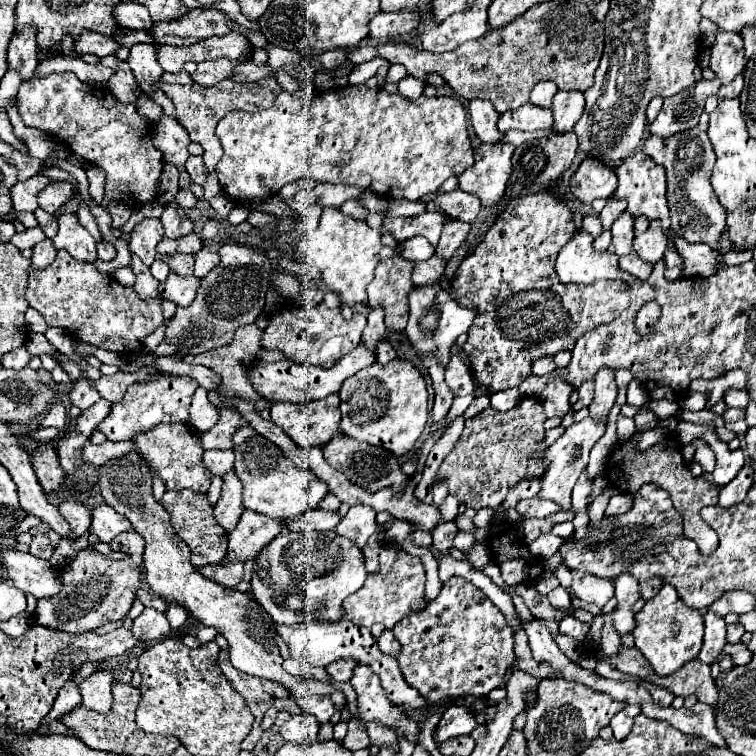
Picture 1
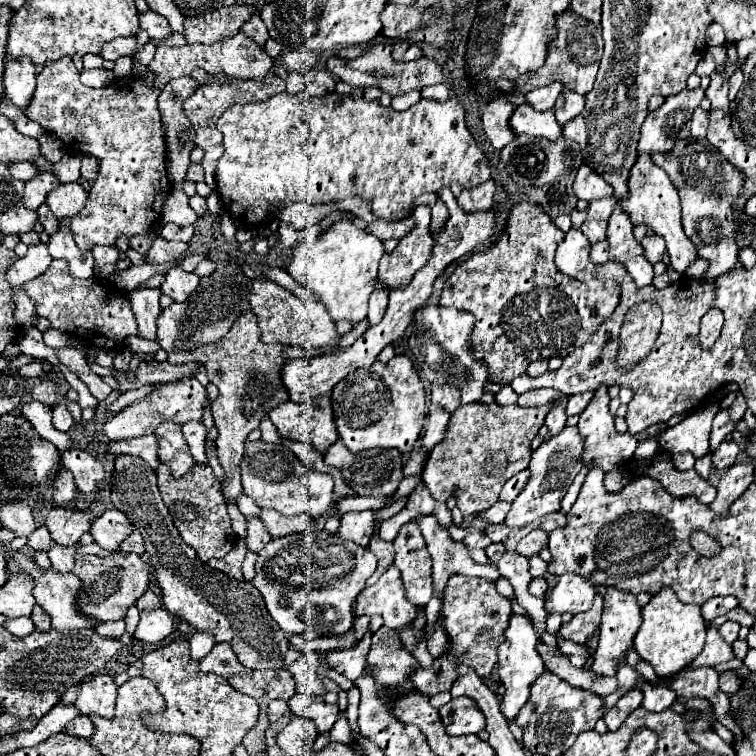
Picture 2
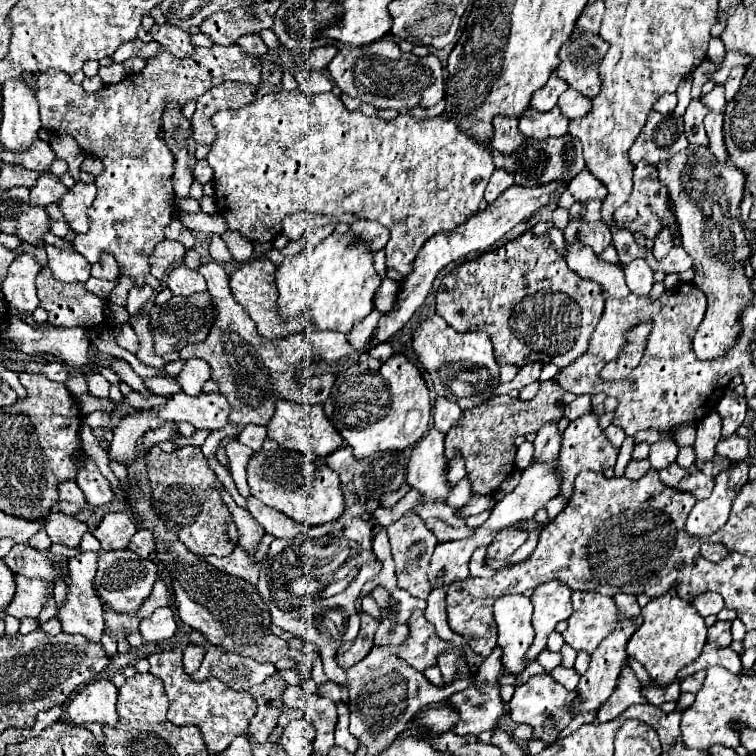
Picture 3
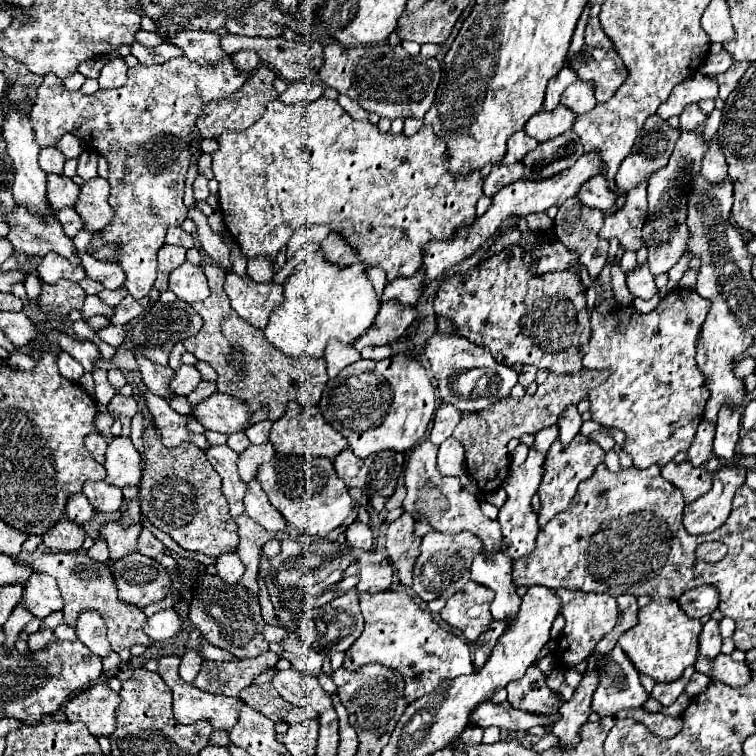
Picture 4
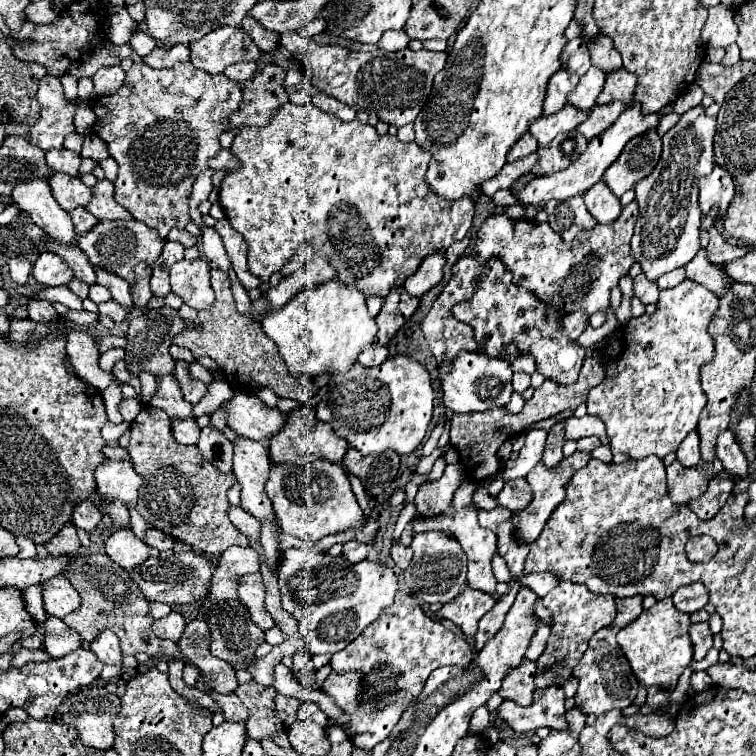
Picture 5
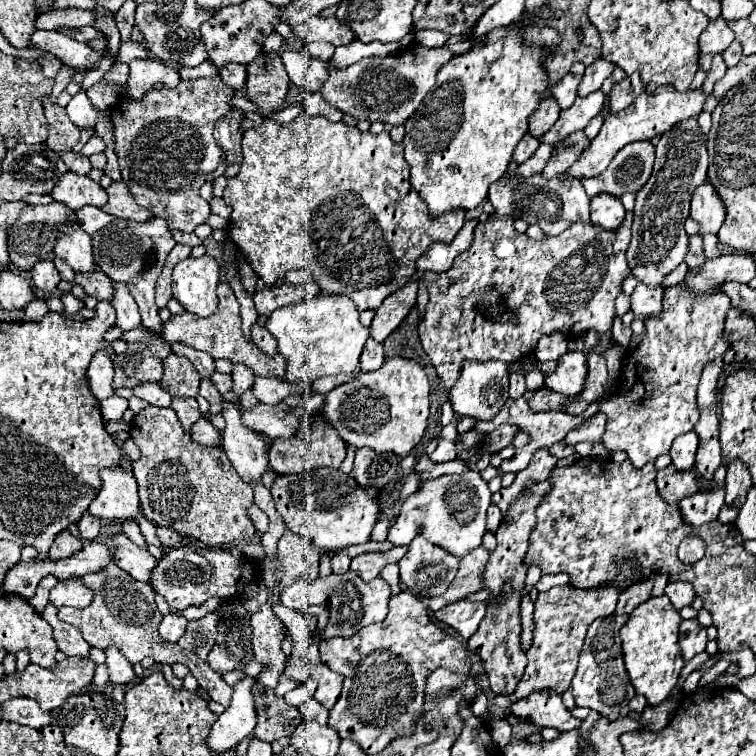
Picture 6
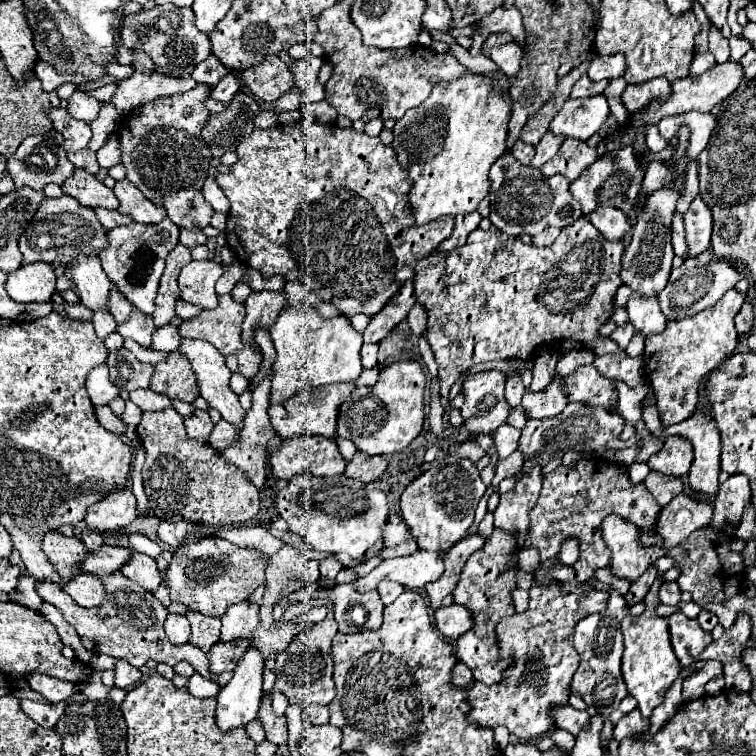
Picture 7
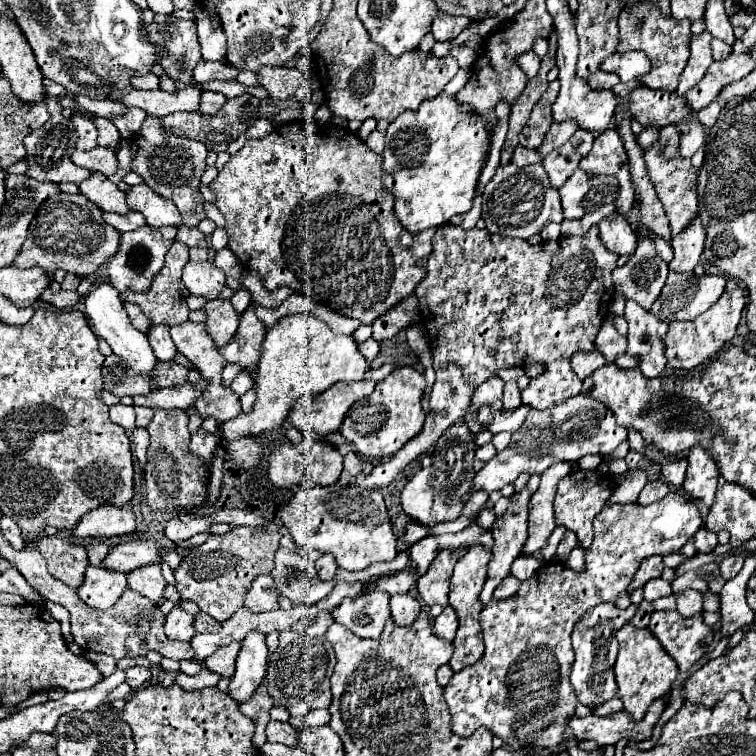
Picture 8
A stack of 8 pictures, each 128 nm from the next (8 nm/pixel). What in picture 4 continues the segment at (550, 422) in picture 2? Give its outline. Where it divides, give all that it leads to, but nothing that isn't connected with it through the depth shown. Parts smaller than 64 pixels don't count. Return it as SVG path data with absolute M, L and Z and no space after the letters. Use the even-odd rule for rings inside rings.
M530 448L530 454L528 454L526 462L522 466L518 466L518 468L510 468L508 478L502 484L504 490L506 490L506 494L508 494L508 500L500 508L498 522L500 522L502 534L504 534L504 550L502 552L508 554L512 558L512 562L518 562L520 558L526 558L528 554L532 554L532 550L536 546L536 534L540 532L540 528L538 528L536 512L532 512L532 508L530 508L530 500L536 494L540 478L544 474L544 470L542 470L544 458L546 458L544 454L540 454L534 448Z

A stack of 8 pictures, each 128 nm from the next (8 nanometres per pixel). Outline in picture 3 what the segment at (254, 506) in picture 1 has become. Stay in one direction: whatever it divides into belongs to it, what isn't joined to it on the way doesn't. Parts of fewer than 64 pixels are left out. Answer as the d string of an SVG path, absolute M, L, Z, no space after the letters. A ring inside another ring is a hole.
M284 448L262 452L248 462L248 486L266 506L284 512L302 526L322 526L334 522L346 510L338 474L316 456L304 456Z

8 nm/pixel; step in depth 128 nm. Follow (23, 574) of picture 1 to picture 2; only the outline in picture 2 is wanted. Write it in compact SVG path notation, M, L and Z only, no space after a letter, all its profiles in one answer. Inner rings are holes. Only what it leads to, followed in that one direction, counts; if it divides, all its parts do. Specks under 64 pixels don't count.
M16 554L14 558L16 558L20 572L28 572L30 576L34 576L36 586L34 586L32 594L34 594L36 602L50 614L52 628L56 628L56 630L76 630L76 628L96 628L100 624L96 620L90 620L86 614L80 614L80 610L76 610L76 594L80 590L80 580L76 578L76 574L72 574L72 572L58 574L52 568L48 572L42 572L40 566L32 558L26 558L24 554Z

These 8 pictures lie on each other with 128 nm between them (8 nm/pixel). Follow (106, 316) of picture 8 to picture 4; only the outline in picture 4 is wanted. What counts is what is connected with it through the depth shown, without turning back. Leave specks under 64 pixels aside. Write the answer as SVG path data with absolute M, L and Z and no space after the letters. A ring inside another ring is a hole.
M10 108L8 114L6 114L2 138L8 144L8 154L10 154L12 162L14 162L14 170L16 170L16 178L14 178L14 186L12 186L14 202L18 206L24 206L24 208L32 210L32 214L36 214L42 220L56 218L56 212L46 202L46 174L44 174L44 170L40 170L40 164L38 164L40 146L36 146L28 114L24 114L24 112L16 110L16 108Z

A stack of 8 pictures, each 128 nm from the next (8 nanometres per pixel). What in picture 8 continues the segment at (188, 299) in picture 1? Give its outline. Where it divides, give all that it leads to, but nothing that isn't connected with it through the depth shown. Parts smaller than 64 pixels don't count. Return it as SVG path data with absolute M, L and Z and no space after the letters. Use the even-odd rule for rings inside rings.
M188 262L184 266L182 282L194 296L204 296L206 300L218 298L220 290L226 286L224 272L214 266L214 262Z

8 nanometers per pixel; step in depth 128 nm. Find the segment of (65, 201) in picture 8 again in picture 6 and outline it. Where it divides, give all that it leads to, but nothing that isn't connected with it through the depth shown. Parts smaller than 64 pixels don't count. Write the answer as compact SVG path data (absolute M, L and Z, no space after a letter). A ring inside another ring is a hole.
M52 202L52 204L46 204L46 206L28 206L28 208L24 208L22 216L18 218L18 222L10 228L8 250L10 250L12 264L16 268L24 270L24 272L30 272L32 266L38 260L52 258L50 254L54 252L56 238L60 238L60 224L64 224L68 220L72 220L72 222L78 224L76 210L68 210L62 202Z

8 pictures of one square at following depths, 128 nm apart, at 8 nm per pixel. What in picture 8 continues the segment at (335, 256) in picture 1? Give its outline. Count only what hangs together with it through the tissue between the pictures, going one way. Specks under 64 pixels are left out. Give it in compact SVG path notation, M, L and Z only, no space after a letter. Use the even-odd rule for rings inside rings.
M290 314L266 332L262 354L258 360L256 404L250 414L239 414L222 424L226 440L238 440L250 434L259 434L278 428L288 418L290 408L300 396L316 396L328 390L338 380L362 380L368 370L366 360L358 352L352 336L334 334L328 324L316 320L312 314Z

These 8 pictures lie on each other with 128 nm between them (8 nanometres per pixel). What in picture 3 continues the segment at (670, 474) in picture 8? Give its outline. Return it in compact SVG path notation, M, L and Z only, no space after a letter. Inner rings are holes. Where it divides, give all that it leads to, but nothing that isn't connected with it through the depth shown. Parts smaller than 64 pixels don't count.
M710 412L700 424L698 424L698 432L696 432L696 442L694 442L694 452L696 458L702 462L712 460L714 456L714 448L720 440L720 426L722 420L716 412Z

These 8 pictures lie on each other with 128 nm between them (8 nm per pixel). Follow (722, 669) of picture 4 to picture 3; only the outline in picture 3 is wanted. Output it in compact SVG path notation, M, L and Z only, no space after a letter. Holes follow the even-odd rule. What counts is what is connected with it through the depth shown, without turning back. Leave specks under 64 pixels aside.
M706 644L702 654L692 664L688 664L684 670L680 670L676 680L696 674L698 670L708 670L710 666L722 666L732 674L742 674L742 670L744 670L740 664L740 656L732 648L718 648L714 644Z

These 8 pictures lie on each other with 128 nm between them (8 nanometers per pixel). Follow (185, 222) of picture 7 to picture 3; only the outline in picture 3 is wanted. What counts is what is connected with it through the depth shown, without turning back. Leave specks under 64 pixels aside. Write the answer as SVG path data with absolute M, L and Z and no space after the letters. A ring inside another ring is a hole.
M236 44L198 48L190 58L176 58L162 50L162 54L146 66L148 68L140 73L126 76L128 108L124 80L94 93L74 84L70 76L60 70L46 70L36 80L42 128L54 134L70 134L86 154L104 162L104 172L96 178L98 196L88 210L90 230L74 238L74 248L90 264L104 252L112 254L120 266L120 274L130 276L134 286L146 284L152 250L164 240L164 228L176 214L176 160L162 130L162 114L166 106L176 104L184 108L188 102L198 100L208 88L220 86L226 80L240 80L244 84L260 82L260 60L244 54Z

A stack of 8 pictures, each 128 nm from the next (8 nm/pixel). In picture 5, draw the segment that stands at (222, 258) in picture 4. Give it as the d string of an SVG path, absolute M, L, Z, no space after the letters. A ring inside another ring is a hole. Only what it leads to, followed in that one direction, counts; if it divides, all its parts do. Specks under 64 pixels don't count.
M230 270L228 276L230 276L230 282L232 282L232 292L234 292L234 298L236 298L236 304L238 304L238 312L242 312L242 316L246 316L248 320L253 320L250 314L250 304L252 300L248 298L248 292L246 292L244 286L240 284L240 280L236 278L236 272L234 272L234 270Z

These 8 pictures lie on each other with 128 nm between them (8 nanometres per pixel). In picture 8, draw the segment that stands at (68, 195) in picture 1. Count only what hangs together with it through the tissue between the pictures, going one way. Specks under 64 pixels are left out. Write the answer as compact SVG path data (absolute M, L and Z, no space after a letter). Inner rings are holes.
M132 186L128 192L128 206L140 214L144 214L146 224L152 228L162 228L162 226L176 226L180 228L180 214L172 202L166 198L160 198L160 194L152 194L148 186Z

